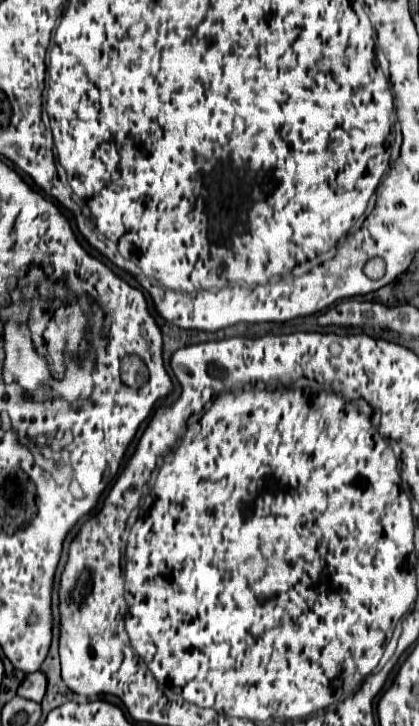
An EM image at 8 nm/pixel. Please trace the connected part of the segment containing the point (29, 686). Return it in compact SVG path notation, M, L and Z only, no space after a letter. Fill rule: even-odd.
M42 671L38 673L28 673L22 681L22 685L18 687L18 695L24 699L32 699L32 701L42 701L42 697L46 695L46 687L48 687L48 679Z

